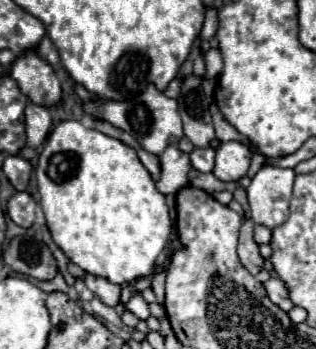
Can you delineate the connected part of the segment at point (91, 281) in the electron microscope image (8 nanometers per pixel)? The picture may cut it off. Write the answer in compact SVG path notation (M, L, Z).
M85 273L85 275L83 275L83 281L85 281L85 285L87 285L103 303L107 303L107 305L111 305L111 307L115 307L117 301L121 299L121 287L115 285L115 283L109 283L109 281L103 279L103 277Z

